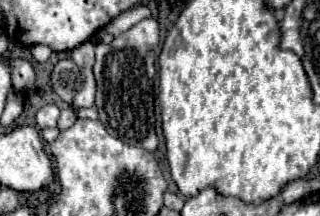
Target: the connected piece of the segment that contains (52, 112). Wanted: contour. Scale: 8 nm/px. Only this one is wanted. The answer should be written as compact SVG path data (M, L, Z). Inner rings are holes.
M52 103L52 105L44 105L38 113L36 113L36 123L46 129L46 127L56 127L58 125L58 117L60 117L60 109Z

